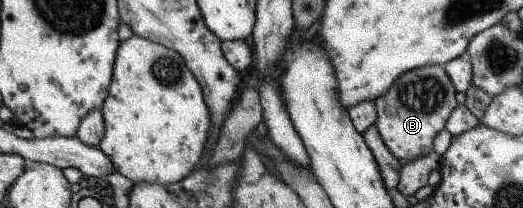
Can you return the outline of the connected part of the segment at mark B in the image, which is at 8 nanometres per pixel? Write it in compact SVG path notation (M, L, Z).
M427 65L411 69L403 76L397 77L387 89L387 93L375 99L375 129L397 161L409 163L433 151L433 139L444 129L451 111L457 106L455 94L455 89L442 67Z

